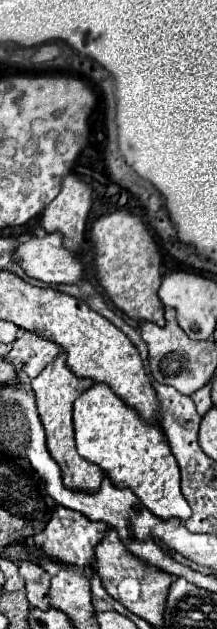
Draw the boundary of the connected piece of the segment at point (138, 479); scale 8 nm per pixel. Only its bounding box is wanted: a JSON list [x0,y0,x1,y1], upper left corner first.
[73,384,191,520]

